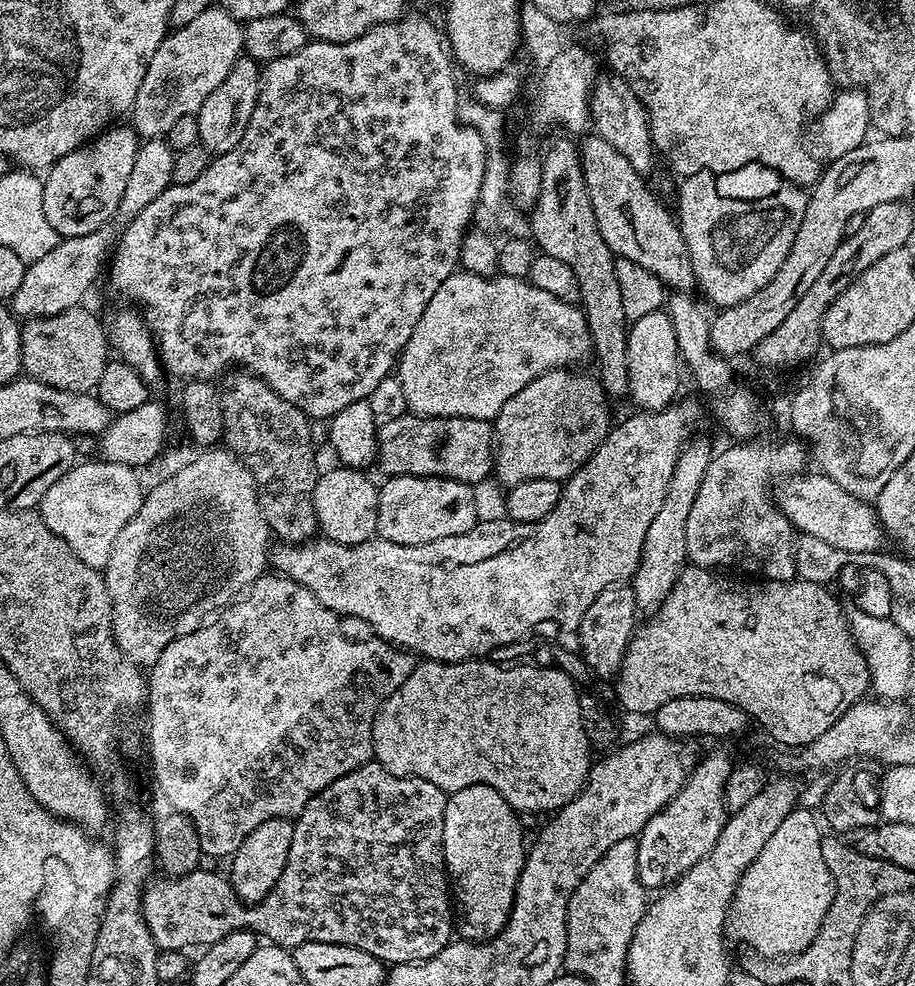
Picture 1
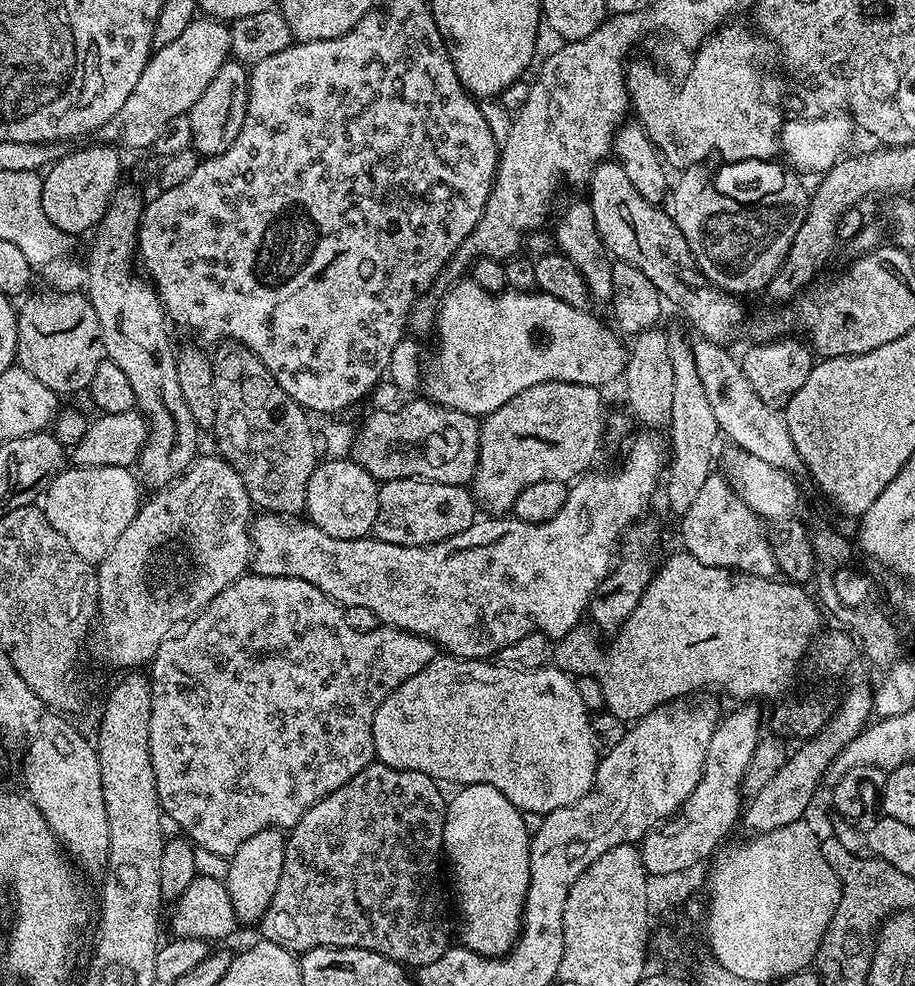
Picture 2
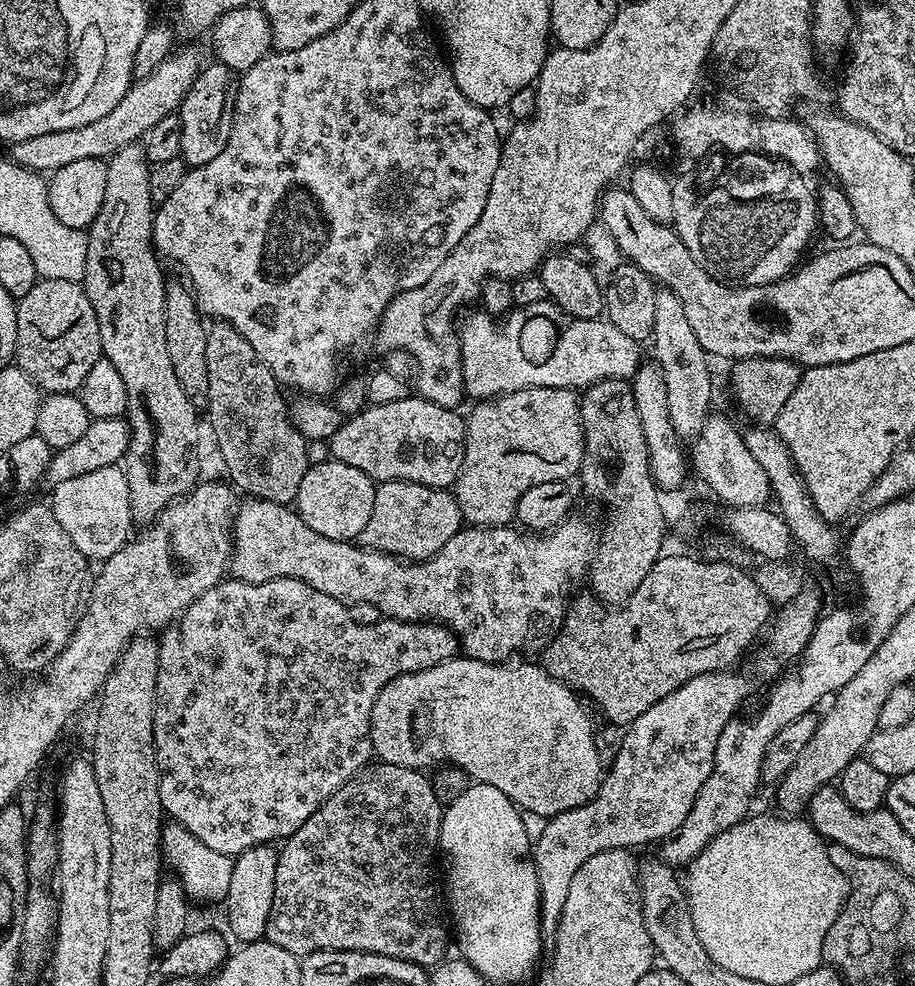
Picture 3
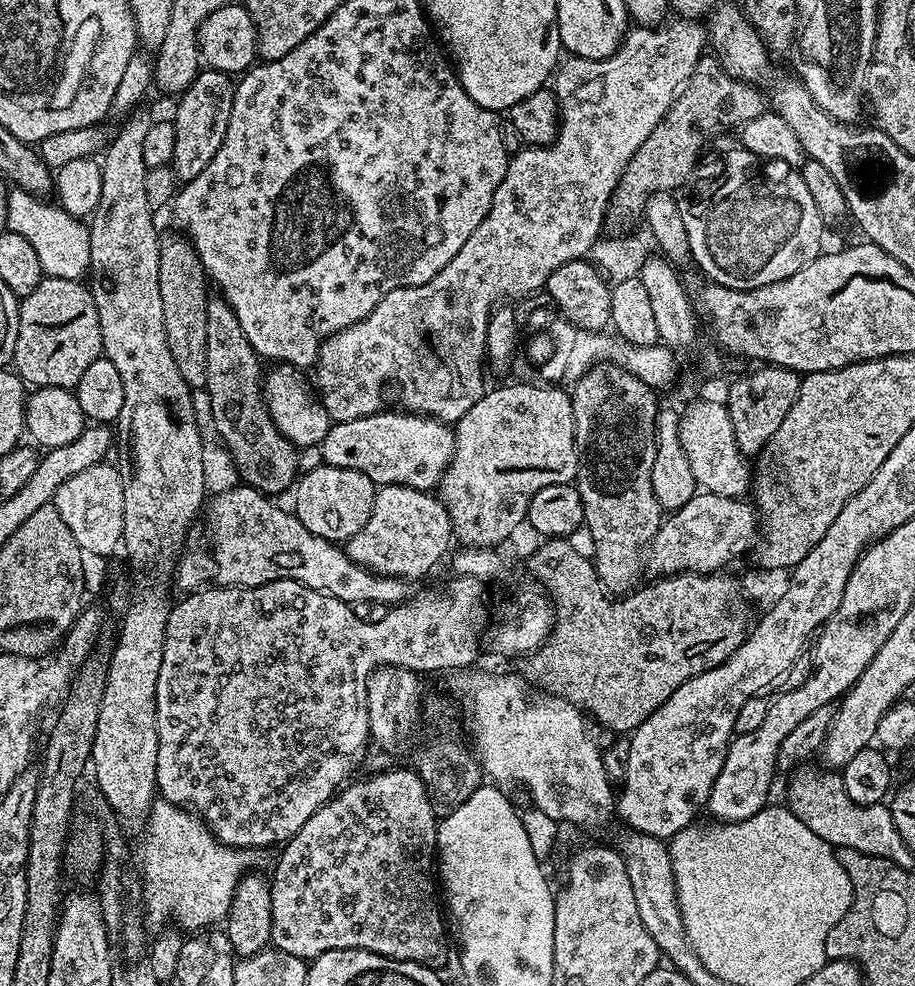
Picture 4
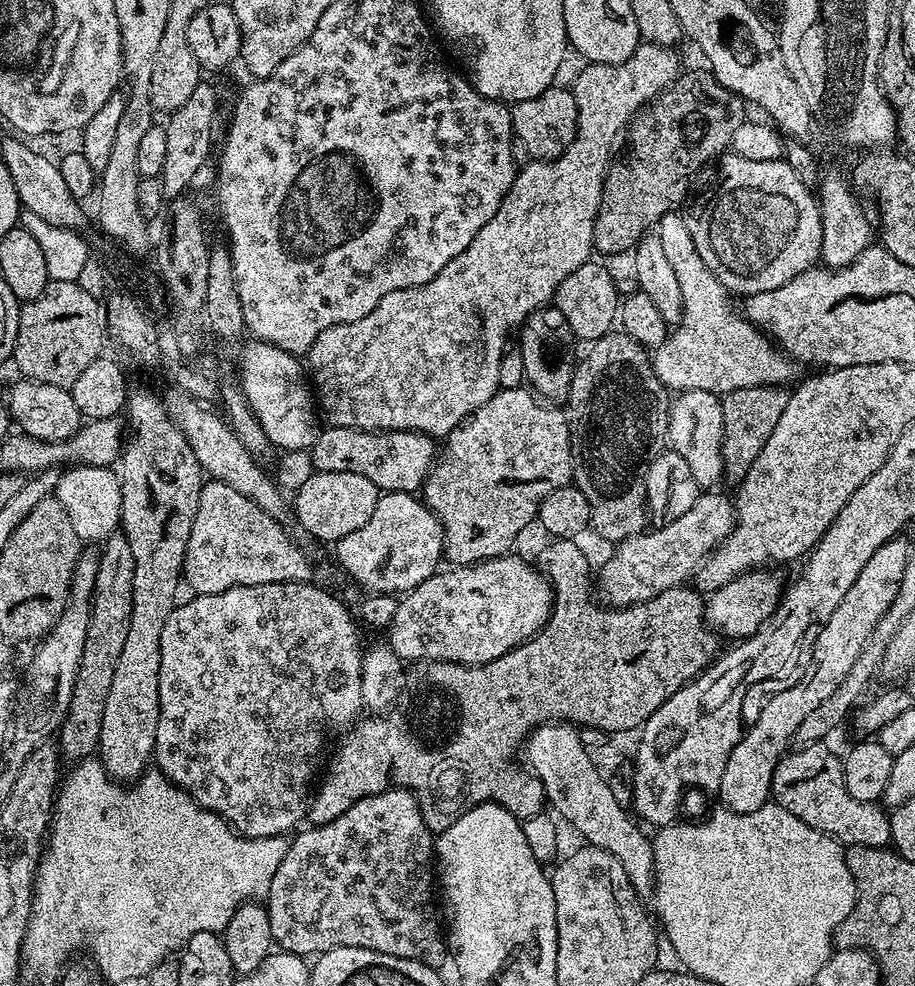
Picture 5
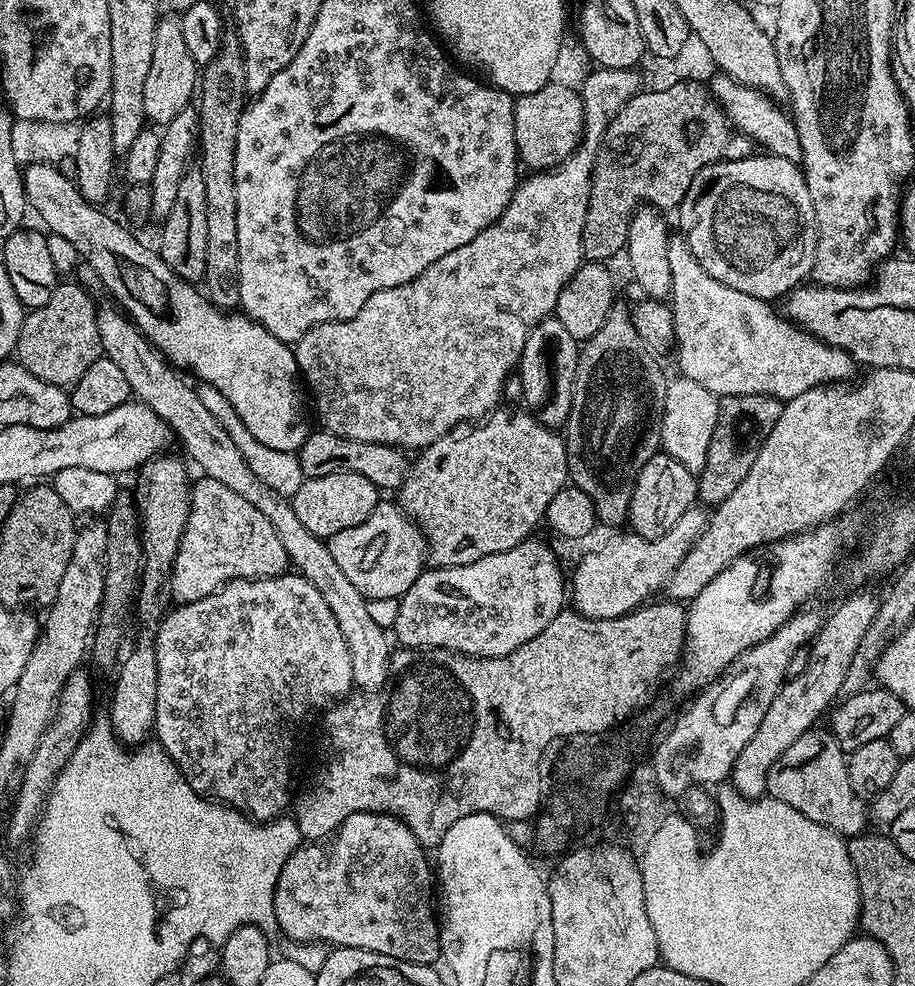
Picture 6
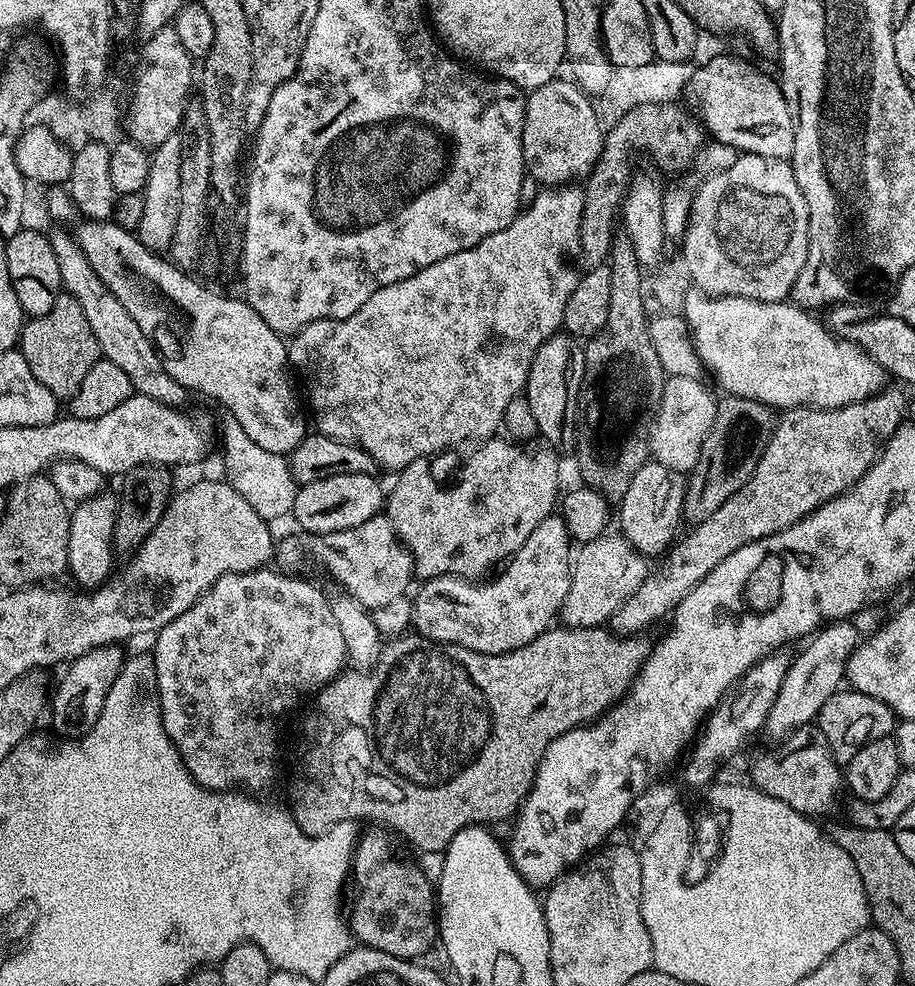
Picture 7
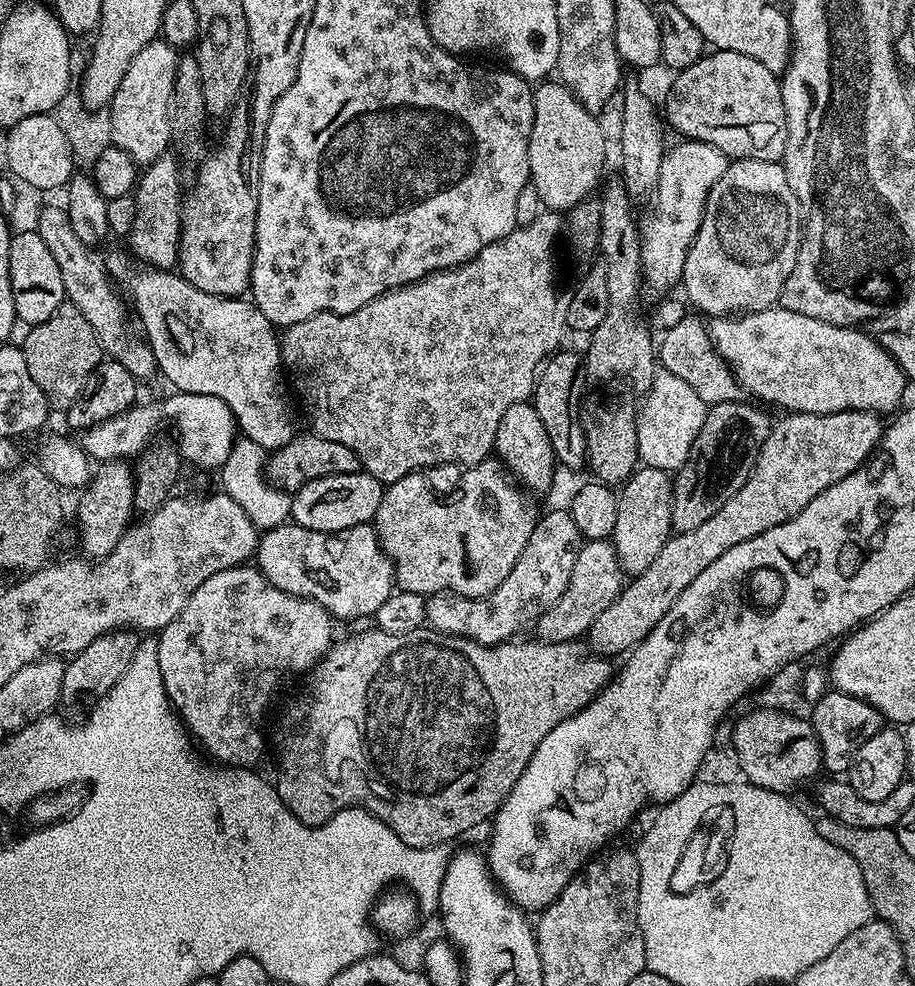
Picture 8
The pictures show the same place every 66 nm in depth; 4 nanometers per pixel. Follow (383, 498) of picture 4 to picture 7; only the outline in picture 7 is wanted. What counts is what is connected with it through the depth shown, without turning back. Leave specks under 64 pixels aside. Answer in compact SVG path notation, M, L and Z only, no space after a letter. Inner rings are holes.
M378 515L362 522L362 526L331 532L329 536L321 536L313 541L313 558L320 560L321 566L344 587L341 589L366 609L385 606L386 602L407 593L408 583L414 580L412 555L401 544L387 515Z

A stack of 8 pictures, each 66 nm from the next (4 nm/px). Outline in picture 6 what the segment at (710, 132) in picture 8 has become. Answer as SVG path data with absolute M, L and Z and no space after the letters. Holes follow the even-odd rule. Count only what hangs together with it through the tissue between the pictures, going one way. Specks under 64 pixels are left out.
M717 73L716 75L712 76L710 83L709 83L709 91L712 93L713 97L719 102L720 106L725 109L728 114L729 121L731 125L741 134L750 137L759 147L760 145L769 155L773 155L776 157L786 158L787 161L794 162L795 164L800 164L802 162L802 148L801 142L798 141L798 132L796 128L795 121L784 111L784 113L779 109L781 108L771 97L765 95L764 92L758 91L756 88L746 87L744 84L737 83L736 80L730 78L729 76L725 75L724 73Z

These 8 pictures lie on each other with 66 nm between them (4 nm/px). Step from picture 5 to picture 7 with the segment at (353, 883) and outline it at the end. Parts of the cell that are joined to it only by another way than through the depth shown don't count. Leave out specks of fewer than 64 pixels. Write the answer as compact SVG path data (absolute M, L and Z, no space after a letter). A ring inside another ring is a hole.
M376 831L380 832L368 832L365 836L363 833L357 839L356 851L352 854L350 880L360 889L352 900L352 913L347 913L346 923L361 945L382 950L382 954L390 954L403 960L424 958L432 944L434 948L438 940L438 904L434 899L433 883L424 875L424 869L419 863L411 864L408 860L399 860L396 857L396 852L392 849L393 837L387 831Z

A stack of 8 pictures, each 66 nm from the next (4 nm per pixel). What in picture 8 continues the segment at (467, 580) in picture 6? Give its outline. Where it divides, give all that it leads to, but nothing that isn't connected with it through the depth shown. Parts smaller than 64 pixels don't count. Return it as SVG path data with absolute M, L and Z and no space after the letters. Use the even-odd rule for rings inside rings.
M567 507L556 508L537 519L534 530L530 534L530 542L526 542L526 550L518 554L518 562L514 562L514 570L506 574L506 582L498 586L490 594L482 598L467 600L465 596L453 596L450 592L437 592L434 596L427 597L425 606L425 618L427 627L435 632L445 632L451 636L467 636L468 639L479 644L506 644L509 643L527 624L535 625L540 616L550 606L566 594L566 586L570 586L570 574L574 574L574 558L578 558L582 537L578 526L574 526L574 518Z

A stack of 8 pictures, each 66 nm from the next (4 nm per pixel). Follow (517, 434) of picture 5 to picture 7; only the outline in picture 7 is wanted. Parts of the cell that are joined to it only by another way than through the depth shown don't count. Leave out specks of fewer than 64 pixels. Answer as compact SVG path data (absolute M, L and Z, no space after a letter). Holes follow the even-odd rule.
M500 439L477 443L471 449L472 457L450 488L442 488L432 477L428 460L410 462L410 466L401 468L395 477L396 489L393 492L391 489L386 496L386 515L401 544L412 555L412 567L421 581L433 580L436 576L462 576L470 581L487 577L492 567L503 565L522 546L522 542L530 538L534 526L538 526L542 518L553 515L561 491L557 453L548 446L527 452L523 443Z

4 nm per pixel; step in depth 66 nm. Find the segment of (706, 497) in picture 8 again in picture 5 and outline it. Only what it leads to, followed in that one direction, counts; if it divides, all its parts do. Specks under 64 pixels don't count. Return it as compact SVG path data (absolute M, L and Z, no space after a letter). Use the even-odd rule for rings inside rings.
M778 384L750 386L723 393L720 405L724 419L724 440L720 443L720 455L723 471L729 472L734 478L733 481L743 480L754 458L762 454L762 446L766 446L766 438L774 434L774 426L778 426L778 418L782 418L786 410L789 395L789 389Z

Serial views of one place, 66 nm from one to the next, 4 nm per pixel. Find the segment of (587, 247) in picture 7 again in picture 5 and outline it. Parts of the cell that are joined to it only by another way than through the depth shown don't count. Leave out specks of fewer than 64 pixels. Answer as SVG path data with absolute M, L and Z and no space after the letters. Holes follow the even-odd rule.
M709 69L681 71L680 75L633 119L627 129L628 149L625 150L624 157L620 161L617 159L604 176L602 200L594 218L593 249L604 256L616 256L619 252L631 253L649 229L659 224L667 212L677 211L681 207L679 204L683 205L689 199L688 187L692 184L692 175L703 164L711 165L729 151L734 132L748 118L746 110L747 103L740 95L717 82Z

